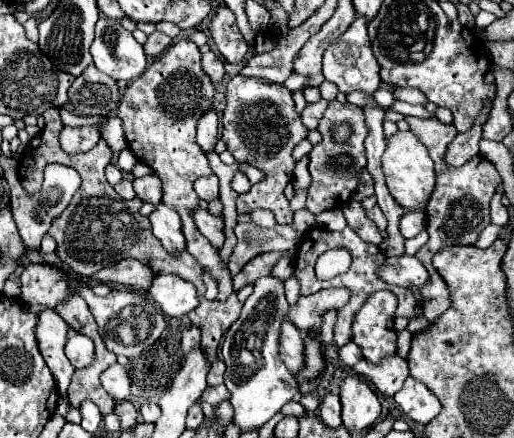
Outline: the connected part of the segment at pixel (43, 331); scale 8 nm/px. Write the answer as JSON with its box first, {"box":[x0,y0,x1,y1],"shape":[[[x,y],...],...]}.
{"box":[36,310,76,396],"shape":[[[54,310],[40,312],[40,322],[38,322],[38,330],[36,330],[38,344],[42,350],[42,356],[46,358],[48,368],[54,372],[60,396],[67,394],[68,384],[76,370],[64,354],[68,328],[70,326],[66,324],[66,320],[62,320]]]}

